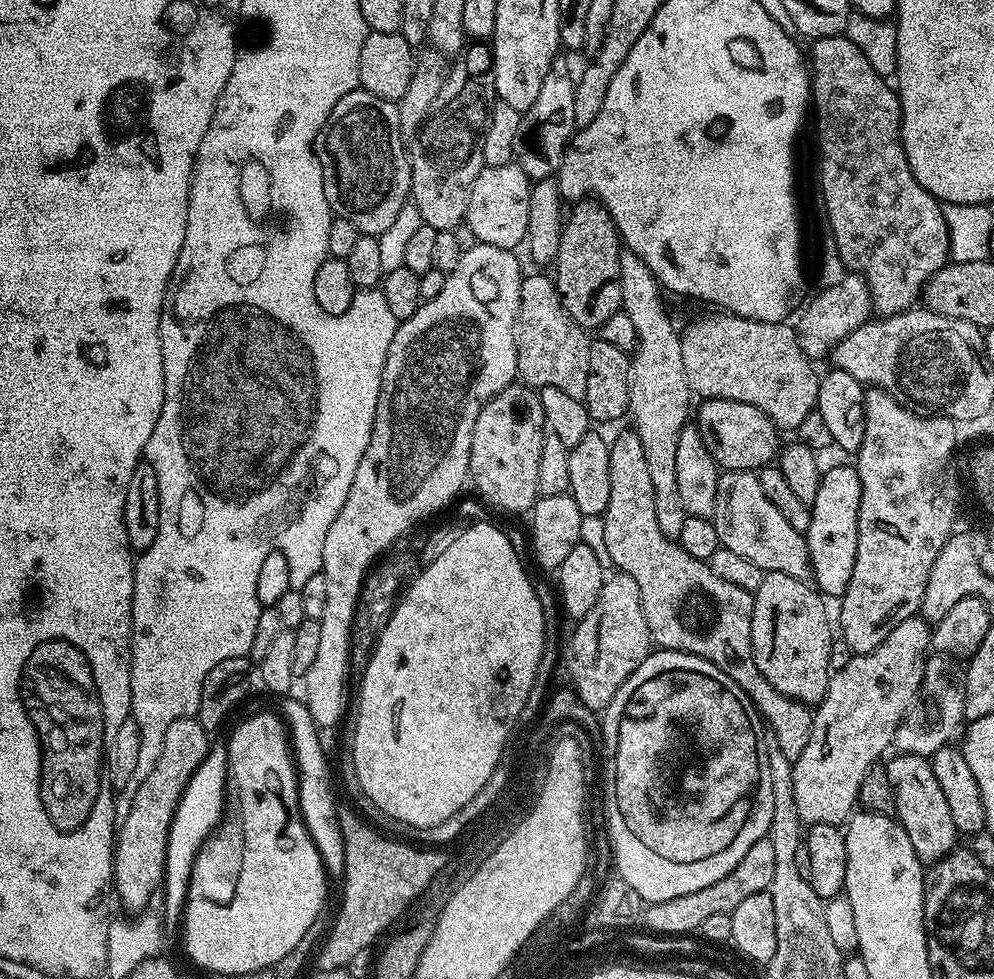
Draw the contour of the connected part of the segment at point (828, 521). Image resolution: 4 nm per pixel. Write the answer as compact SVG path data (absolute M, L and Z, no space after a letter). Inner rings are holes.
M851 463L836 464L820 477L818 495L810 506L812 517L806 533L808 541L808 561L812 564L811 579L815 587L823 595L843 596L850 582L850 574L854 574L854 558L858 550L858 506L862 502L862 482L858 478L855 467Z

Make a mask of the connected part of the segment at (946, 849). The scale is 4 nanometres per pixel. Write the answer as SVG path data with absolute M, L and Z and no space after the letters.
M901 752L893 757L892 761L887 761L886 767L894 790L895 819L906 830L906 838L910 838L910 846L914 846L914 854L918 854L920 863L925 866L937 864L957 847L958 833L950 815L950 806L942 794L942 786L938 786L938 778L934 778L932 761L912 752Z

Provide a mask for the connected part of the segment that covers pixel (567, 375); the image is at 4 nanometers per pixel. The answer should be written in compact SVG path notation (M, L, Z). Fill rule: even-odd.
M525 275L521 279L520 305L516 318L516 370L525 385L537 389L558 386L558 390L566 390L566 394L583 400L590 370L590 340L584 336L587 336L585 329L568 319L556 289L556 281L551 275Z

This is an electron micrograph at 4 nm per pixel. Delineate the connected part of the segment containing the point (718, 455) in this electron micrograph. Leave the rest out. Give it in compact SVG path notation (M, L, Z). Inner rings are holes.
M701 399L699 403L700 409L694 412L694 426L702 434L717 468L725 472L756 472L777 459L782 447L781 433L758 406L733 400Z

